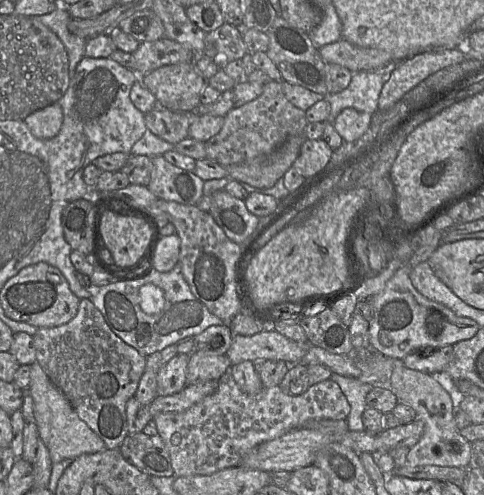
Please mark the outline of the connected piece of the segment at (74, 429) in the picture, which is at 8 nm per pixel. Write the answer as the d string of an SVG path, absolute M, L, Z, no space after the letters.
M37 361L31 365L28 392L33 399L38 432L49 451L52 464L107 449L104 442L78 417L63 392L50 381Z

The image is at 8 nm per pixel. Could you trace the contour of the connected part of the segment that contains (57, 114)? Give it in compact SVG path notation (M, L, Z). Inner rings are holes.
M58 102L29 114L24 120L32 135L40 140L55 137L63 123L63 111Z

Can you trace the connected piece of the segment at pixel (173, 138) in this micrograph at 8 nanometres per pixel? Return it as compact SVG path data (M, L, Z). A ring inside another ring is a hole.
M157 105L145 114L146 128L159 138L175 145L189 137L191 118L189 114Z

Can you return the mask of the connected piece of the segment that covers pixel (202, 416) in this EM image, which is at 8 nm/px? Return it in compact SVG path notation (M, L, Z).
M226 373L218 380L218 388L212 395L205 397L186 411L159 413L153 421L158 435L169 452L174 475L188 477L209 475L239 466L248 451L258 444L278 438L293 429L303 429L301 425L308 420L346 420L350 409L342 390L331 379L311 385L305 393L298 396L285 394L279 386L263 388L259 394L250 396L241 391L230 373Z

